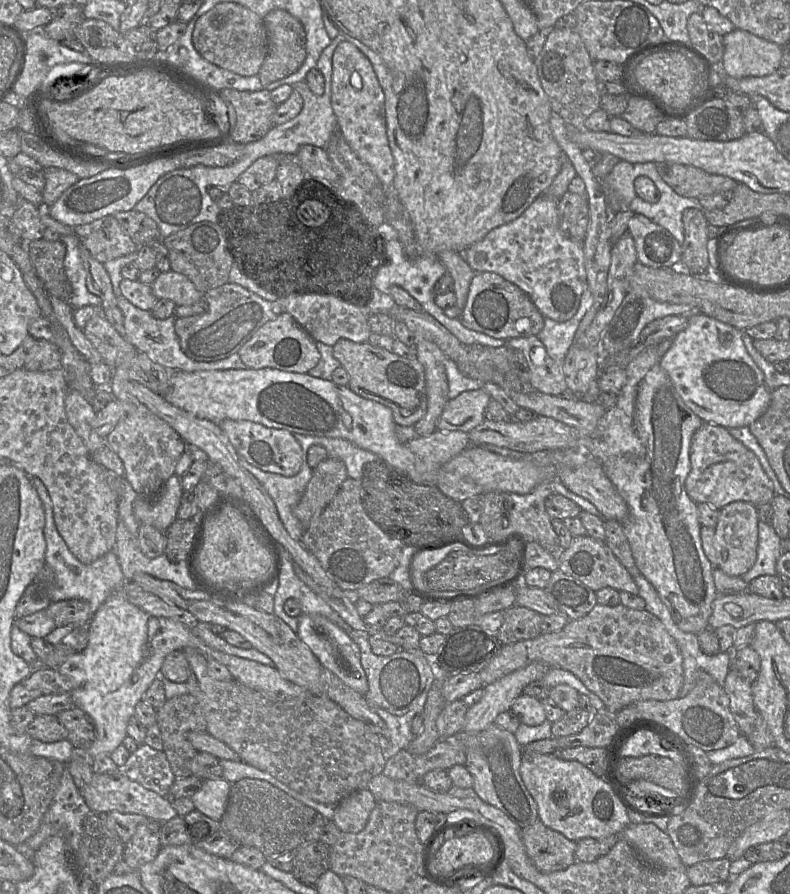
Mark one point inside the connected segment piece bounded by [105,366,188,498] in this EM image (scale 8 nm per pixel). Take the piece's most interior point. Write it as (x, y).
(149, 447)

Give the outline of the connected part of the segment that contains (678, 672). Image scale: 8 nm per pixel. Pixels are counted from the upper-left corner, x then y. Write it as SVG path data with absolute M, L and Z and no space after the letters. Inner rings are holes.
M621 603L614 607L597 604L587 616L569 620L558 632L543 633L534 639L503 645L498 654L479 672L483 686L531 663L543 663L548 667L570 671L602 700L607 712L612 714L639 700L676 699L684 683L683 656L661 620L646 609L631 609Z

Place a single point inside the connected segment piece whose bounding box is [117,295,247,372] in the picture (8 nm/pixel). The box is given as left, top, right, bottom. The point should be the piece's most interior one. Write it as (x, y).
(157, 338)

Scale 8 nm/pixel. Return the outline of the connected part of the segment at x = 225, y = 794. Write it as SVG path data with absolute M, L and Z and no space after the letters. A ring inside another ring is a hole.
M206 779L191 797L195 810L215 821L222 818L229 798L231 784L225 779Z

